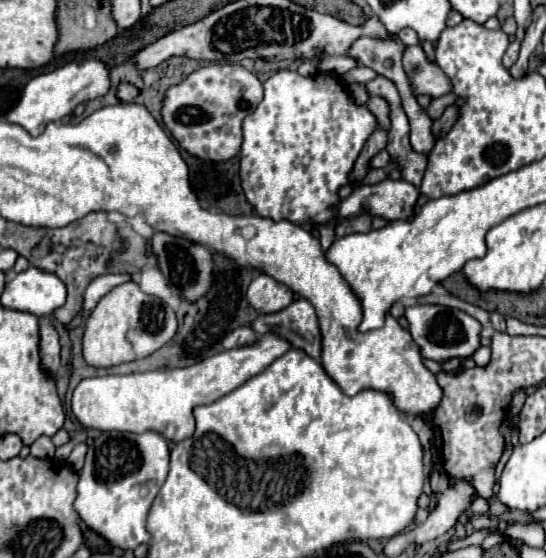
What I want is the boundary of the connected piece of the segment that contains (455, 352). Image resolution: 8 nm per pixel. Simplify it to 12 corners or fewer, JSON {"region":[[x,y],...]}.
{"region":[[413,305],[405,319],[425,359],[465,361],[481,323],[443,305]]}

